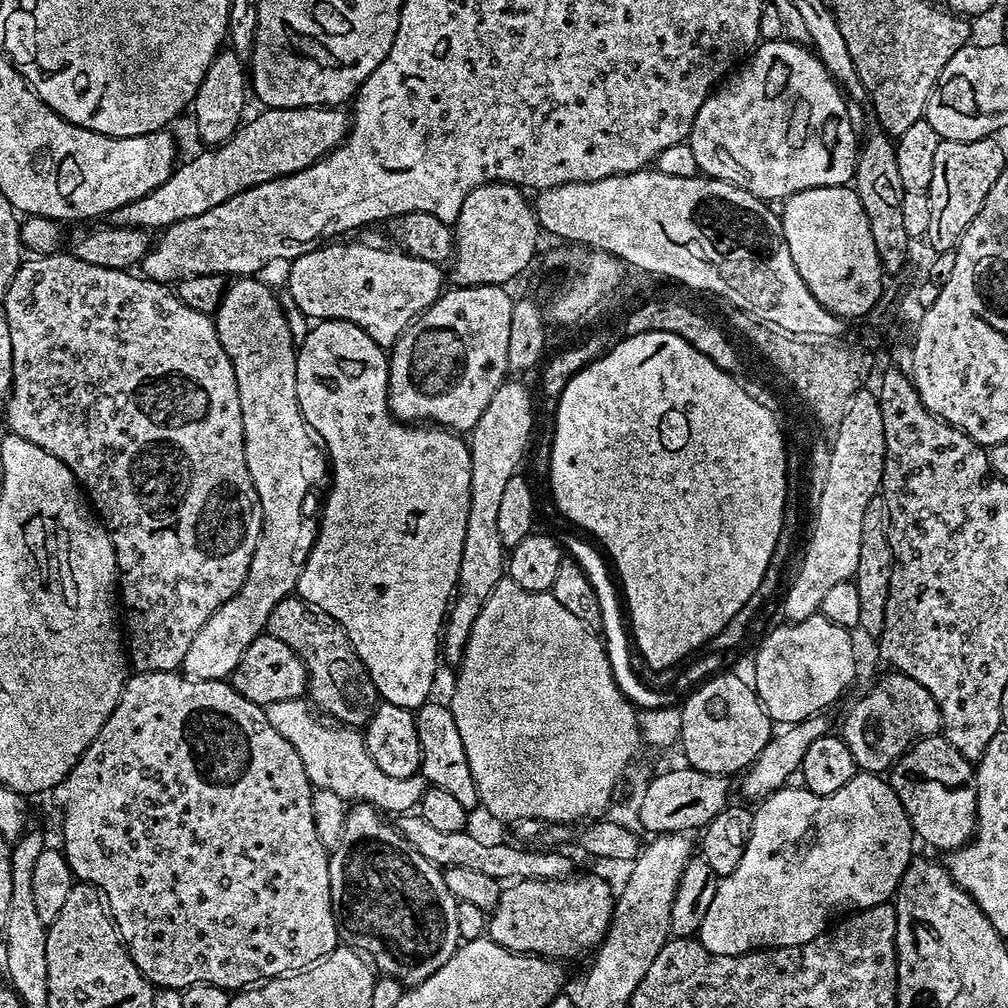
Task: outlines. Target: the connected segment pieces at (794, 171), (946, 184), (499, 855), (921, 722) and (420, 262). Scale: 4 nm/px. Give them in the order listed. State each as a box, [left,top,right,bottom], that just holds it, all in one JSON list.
[[690,38,858,202],[926,138,1006,253],[398,814,574,882],[842,674,941,773],[288,242,445,346]]

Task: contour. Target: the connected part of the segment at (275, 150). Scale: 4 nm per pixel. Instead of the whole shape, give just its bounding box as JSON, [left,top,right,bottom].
[106,106,350,230]

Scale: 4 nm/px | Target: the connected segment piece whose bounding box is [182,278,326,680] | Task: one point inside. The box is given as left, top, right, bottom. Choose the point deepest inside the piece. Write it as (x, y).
(284, 463)

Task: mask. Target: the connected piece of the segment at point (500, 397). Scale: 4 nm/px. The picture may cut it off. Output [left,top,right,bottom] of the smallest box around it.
[442,378,536,666]

